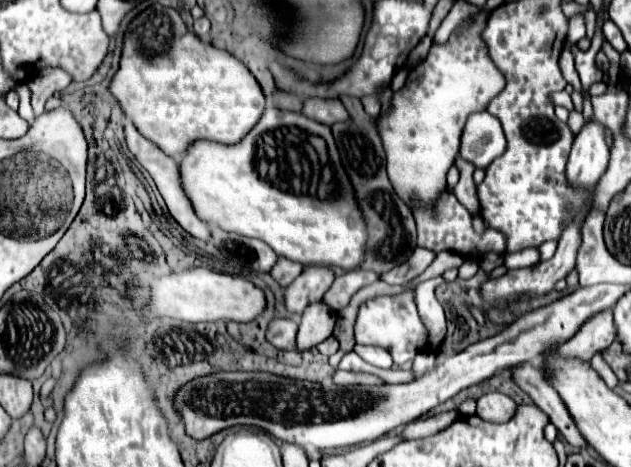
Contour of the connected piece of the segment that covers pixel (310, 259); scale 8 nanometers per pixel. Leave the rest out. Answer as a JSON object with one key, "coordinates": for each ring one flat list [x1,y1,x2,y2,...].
{"coordinates":[[271,106,239,144,221,146,217,142,195,142,179,166,185,194,189,194,197,216,209,226,263,240,277,256,285,256,303,266,327,266,347,272,361,268,367,250,367,222,359,210,355,186,341,164,329,126,299,112]]}

